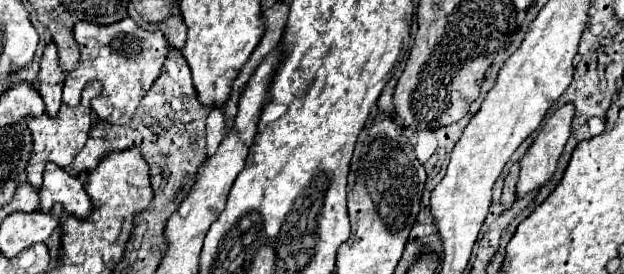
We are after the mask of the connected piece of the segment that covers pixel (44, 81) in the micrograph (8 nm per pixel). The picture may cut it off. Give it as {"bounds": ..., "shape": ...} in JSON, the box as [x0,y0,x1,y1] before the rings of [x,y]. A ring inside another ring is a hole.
{"bounds":[39,43,65,117],"shape":[[[47,43],[41,59],[41,71],[39,71],[39,93],[45,101],[45,111],[55,117],[61,107],[61,91],[65,81],[65,71],[59,65],[59,55],[55,43]]]}

